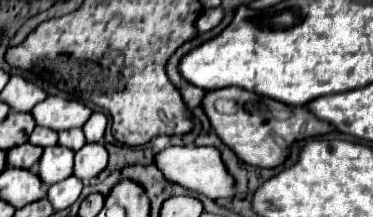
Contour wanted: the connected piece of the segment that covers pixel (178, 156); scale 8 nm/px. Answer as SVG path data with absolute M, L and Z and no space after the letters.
M171 146L163 152L159 152L155 156L157 166L161 166L161 172L175 184L181 184L189 190L201 192L213 200L217 198L225 198L225 196L233 196L235 194L235 180L233 176L227 172L223 160L221 160L221 152L215 146Z

